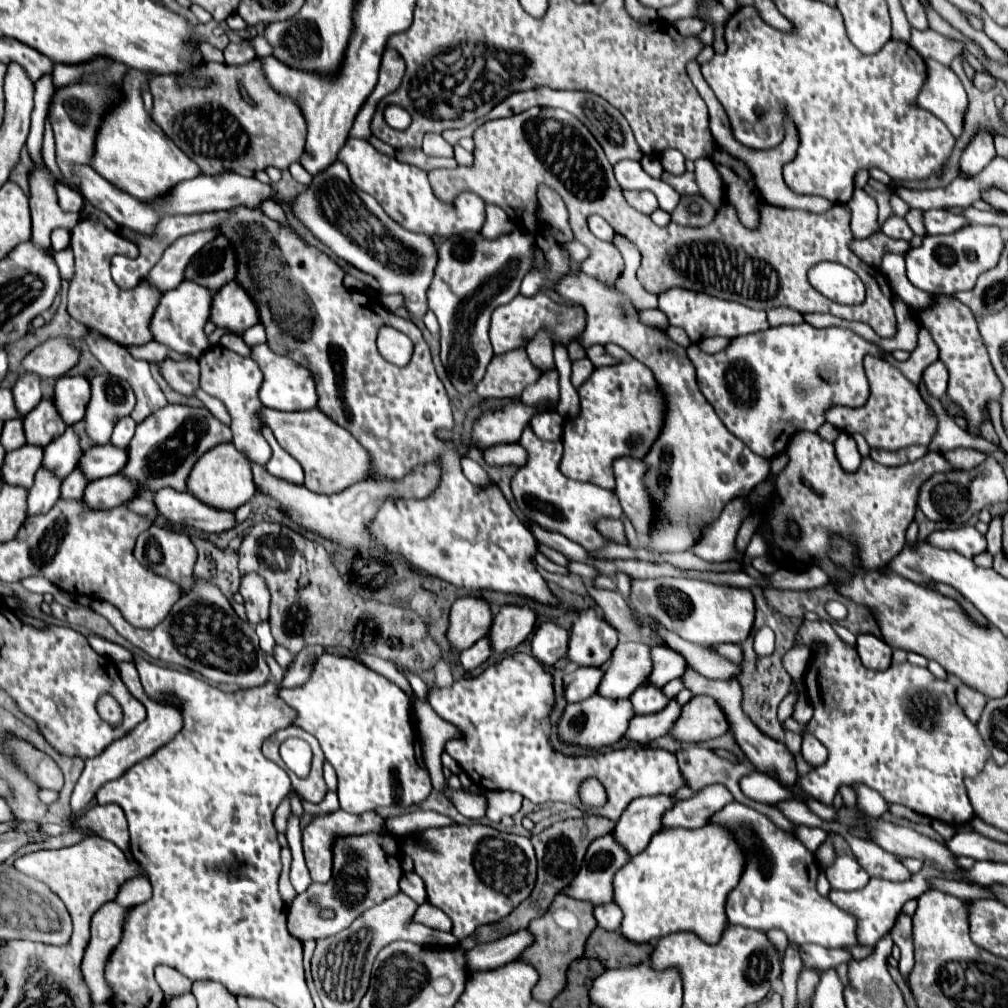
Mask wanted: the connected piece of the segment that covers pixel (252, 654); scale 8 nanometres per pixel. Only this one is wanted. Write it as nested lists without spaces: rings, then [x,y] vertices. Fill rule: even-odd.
[[[195,578],[191,588],[175,602],[167,618],[151,630],[133,628],[121,616],[121,612],[107,602],[93,600],[89,602],[89,608],[107,618],[123,638],[127,638],[135,648],[147,652],[151,658],[183,666],[191,672],[201,674],[211,682],[225,682],[237,684],[241,688],[253,688],[265,684],[269,678],[269,666],[265,662],[263,650],[259,648],[255,628],[235,614],[229,600],[209,580]]]

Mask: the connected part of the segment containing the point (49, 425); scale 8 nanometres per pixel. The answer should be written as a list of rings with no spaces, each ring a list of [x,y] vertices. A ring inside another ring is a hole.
[[[43,398],[35,410],[23,418],[23,422],[27,444],[35,446],[47,446],[65,432],[65,422],[61,422],[61,416],[57,414],[51,398]]]

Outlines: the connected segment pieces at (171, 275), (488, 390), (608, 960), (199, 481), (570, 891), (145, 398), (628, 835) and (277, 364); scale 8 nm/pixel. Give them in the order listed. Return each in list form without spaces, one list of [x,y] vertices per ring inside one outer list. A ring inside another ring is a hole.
[[[203,230],[203,232],[193,232],[189,236],[181,236],[175,240],[171,246],[165,248],[161,260],[151,268],[147,280],[159,288],[161,292],[173,290],[183,282],[185,266],[197,254],[205,244],[215,240],[217,230]]]
[[[523,348],[511,350],[491,360],[475,392],[483,398],[519,398],[523,388],[533,384],[539,376],[541,372],[529,362]]]
[[[595,928],[587,940],[585,956],[597,958],[605,964],[605,968],[623,968],[627,964],[639,964],[645,958],[649,960],[653,952],[653,944],[635,944],[621,938],[619,932],[607,932]]]
[[[225,442],[223,446],[215,446],[213,450],[205,452],[197,460],[197,464],[191,470],[187,490],[193,492],[197,498],[201,498],[201,502],[217,506],[219,510],[237,510],[257,492],[251,466],[253,462],[243,452],[239,452],[231,442]]]
[[[605,834],[591,842],[587,848],[583,866],[571,886],[563,890],[563,894],[577,898],[577,900],[589,900],[595,906],[611,902],[613,900],[613,876],[615,872],[625,866],[631,860],[621,846],[617,846],[617,840],[613,834]]]
[[[93,328],[87,330],[87,334],[83,336],[83,342],[85,342],[85,346],[91,350],[91,354],[105,366],[105,370],[107,370],[109,374],[115,374],[115,376],[119,376],[119,378],[125,378],[125,380],[131,384],[131,388],[135,390],[137,404],[135,404],[135,408],[133,408],[133,412],[131,412],[131,418],[133,418],[135,422],[141,422],[141,420],[145,420],[149,414],[153,414],[155,410],[167,406],[165,394],[161,392],[159,384],[153,380],[153,376],[151,376],[151,372],[149,372],[149,364],[147,364],[145,360],[133,358],[133,356],[127,352],[127,348],[123,348],[121,344],[109,340],[107,336],[99,334],[99,332],[93,330]]]
[[[653,796],[653,798],[637,798],[633,800],[615,826],[615,838],[623,844],[623,848],[635,856],[661,830],[661,818],[665,810],[675,806],[673,796]]]
[[[267,344],[249,346],[249,350],[251,350],[251,360],[257,362],[257,366],[261,368],[261,372],[265,376],[263,386],[259,390],[259,396],[261,396],[261,402],[265,408],[281,410],[281,412],[301,412],[301,410],[311,410],[317,406],[315,380],[307,368],[299,366],[289,356],[275,354]]]

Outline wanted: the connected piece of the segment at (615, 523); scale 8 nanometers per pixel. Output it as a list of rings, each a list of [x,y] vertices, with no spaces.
[[[613,518],[597,520],[597,532],[599,532],[603,538],[613,540],[613,542],[617,542],[617,544],[629,544],[621,520],[613,520]]]

